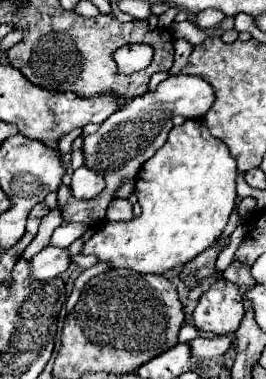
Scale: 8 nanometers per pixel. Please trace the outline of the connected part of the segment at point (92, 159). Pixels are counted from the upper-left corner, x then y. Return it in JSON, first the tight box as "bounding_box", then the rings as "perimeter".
{"bounding_box":[62,74,214,226],"perimeter":[[[182,74],[170,76],[168,80],[160,82],[154,92],[146,92],[142,96],[124,102],[112,116],[108,116],[100,124],[100,128],[94,134],[84,136],[84,146],[82,146],[84,166],[102,174],[106,180],[106,188],[96,198],[90,200],[70,198],[62,206],[62,218],[66,222],[82,222],[86,226],[96,226],[104,222],[106,208],[114,200],[116,190],[124,182],[134,180],[142,164],[148,158],[152,158],[158,152],[158,148],[164,146],[166,136],[172,130],[172,124],[164,124],[164,122],[170,122],[170,118],[178,114],[190,120],[202,118],[202,114],[210,110],[212,102],[214,102],[214,90],[208,82],[196,76],[182,76]]]}

